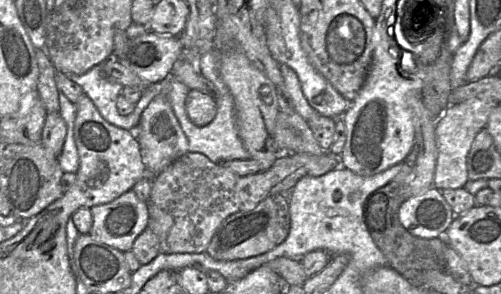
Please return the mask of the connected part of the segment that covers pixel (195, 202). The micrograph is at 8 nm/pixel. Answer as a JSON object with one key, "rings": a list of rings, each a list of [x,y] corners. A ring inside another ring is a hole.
{"rings":[[[330,151],[321,155],[299,153],[278,158],[268,170],[248,176],[239,176],[222,164],[215,164],[201,153],[188,152],[153,178],[151,194],[147,202],[149,213],[147,227],[158,237],[160,252],[163,254],[203,253],[206,252],[217,228],[230,215],[252,210],[271,195],[289,195],[302,177],[317,177],[340,166],[339,156]]]}

